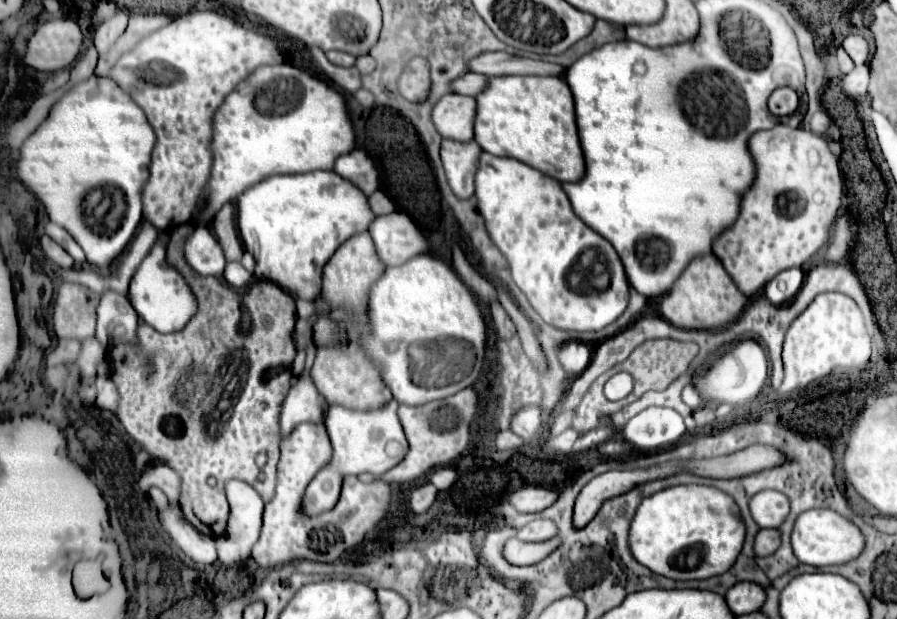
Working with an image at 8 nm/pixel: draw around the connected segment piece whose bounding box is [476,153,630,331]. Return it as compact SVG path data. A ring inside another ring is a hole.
M482 153L476 197L492 241L510 263L514 283L546 323L566 331L600 331L624 313L630 285L622 261L604 237L576 217L558 179L542 175L518 159ZM586 249L588 279L584 263L580 263ZM570 265L574 281L566 281Z

